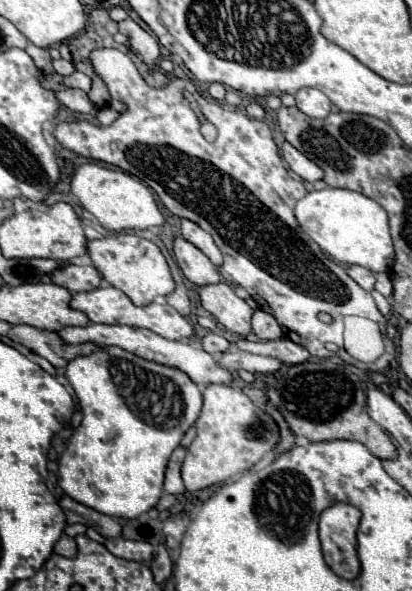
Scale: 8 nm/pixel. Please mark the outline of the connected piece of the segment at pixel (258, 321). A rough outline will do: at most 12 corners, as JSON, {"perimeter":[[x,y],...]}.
{"perimeter":[[257,309],[253,333],[263,341],[283,337],[279,323]]}

